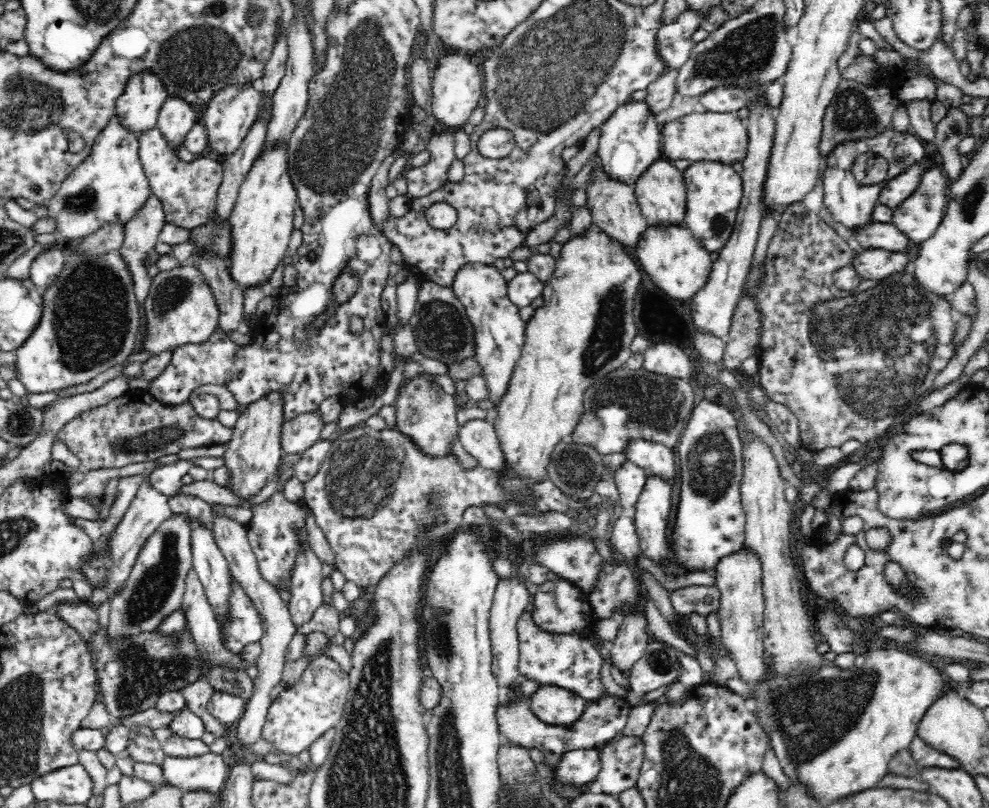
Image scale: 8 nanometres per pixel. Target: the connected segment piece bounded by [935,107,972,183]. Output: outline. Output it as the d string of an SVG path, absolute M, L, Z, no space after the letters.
M961 108L948 110L946 117L936 127L935 143L943 157L942 171L949 182L960 176L962 168L961 153L958 151L960 142L970 135L969 126L971 116L966 115Z

